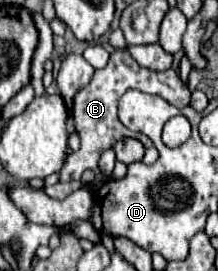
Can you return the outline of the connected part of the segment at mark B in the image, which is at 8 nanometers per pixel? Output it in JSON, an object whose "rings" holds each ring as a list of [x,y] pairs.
{"rings":[[[116,49],[112,55],[110,55],[110,61],[104,69],[96,69],[94,71],[94,77],[92,81],[76,93],[74,97],[74,123],[76,123],[76,133],[80,135],[80,151],[76,155],[70,155],[66,165],[62,167],[60,171],[60,181],[72,181],[72,179],[80,179],[80,175],[86,171],[86,169],[92,169],[96,171],[98,169],[98,159],[100,155],[110,149],[118,139],[124,139],[124,137],[132,137],[132,139],[138,139],[146,149],[152,147],[152,141],[142,135],[142,133],[134,133],[130,131],[128,127],[124,127],[118,119],[118,101],[120,97],[130,89],[138,89],[138,91],[144,91],[144,93],[150,93],[150,95],[158,95],[162,99],[166,99],[170,105],[182,109],[190,103],[190,91],[188,87],[180,81],[180,77],[176,75],[174,69],[166,69],[166,71],[152,71],[152,69],[146,69],[142,65],[138,65],[132,55],[126,51],[126,49]]]}

